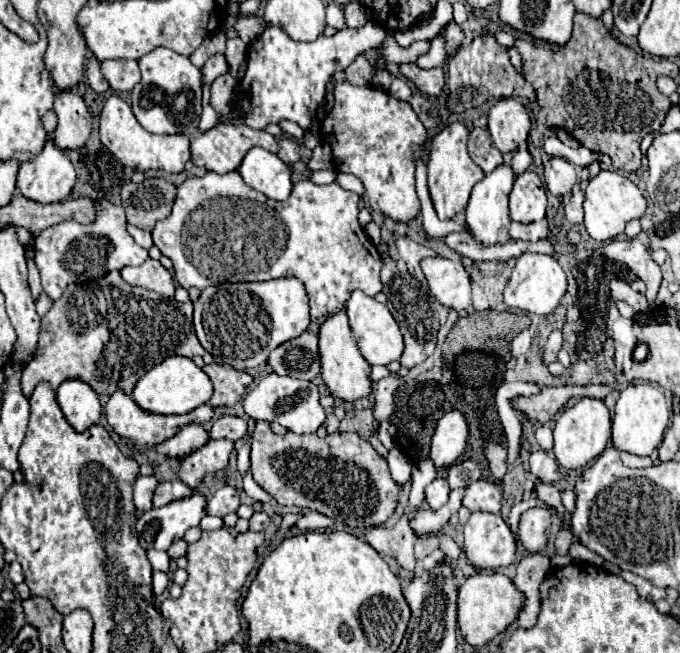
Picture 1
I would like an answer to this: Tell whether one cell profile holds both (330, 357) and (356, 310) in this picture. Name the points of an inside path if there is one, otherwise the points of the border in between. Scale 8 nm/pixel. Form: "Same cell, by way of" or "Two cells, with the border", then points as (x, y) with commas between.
Two cells, with the border (345, 308), (353, 336), (357, 341), (357, 346), (363, 358), (372, 365)

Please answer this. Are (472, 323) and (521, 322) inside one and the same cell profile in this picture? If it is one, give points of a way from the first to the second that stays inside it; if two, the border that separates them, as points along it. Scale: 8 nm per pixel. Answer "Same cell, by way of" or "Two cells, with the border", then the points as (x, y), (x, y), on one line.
Same cell, by way of (499, 327)

